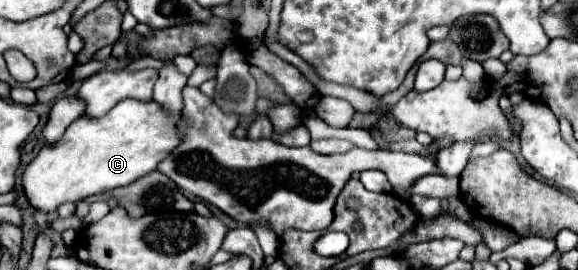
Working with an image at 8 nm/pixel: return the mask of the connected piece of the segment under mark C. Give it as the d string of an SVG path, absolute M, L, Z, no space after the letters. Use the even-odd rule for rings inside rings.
M122 100L106 116L74 120L62 140L44 146L38 156L22 170L22 188L32 208L54 212L60 204L80 202L94 194L128 186L146 176L178 144L180 118L170 118L156 102Z

